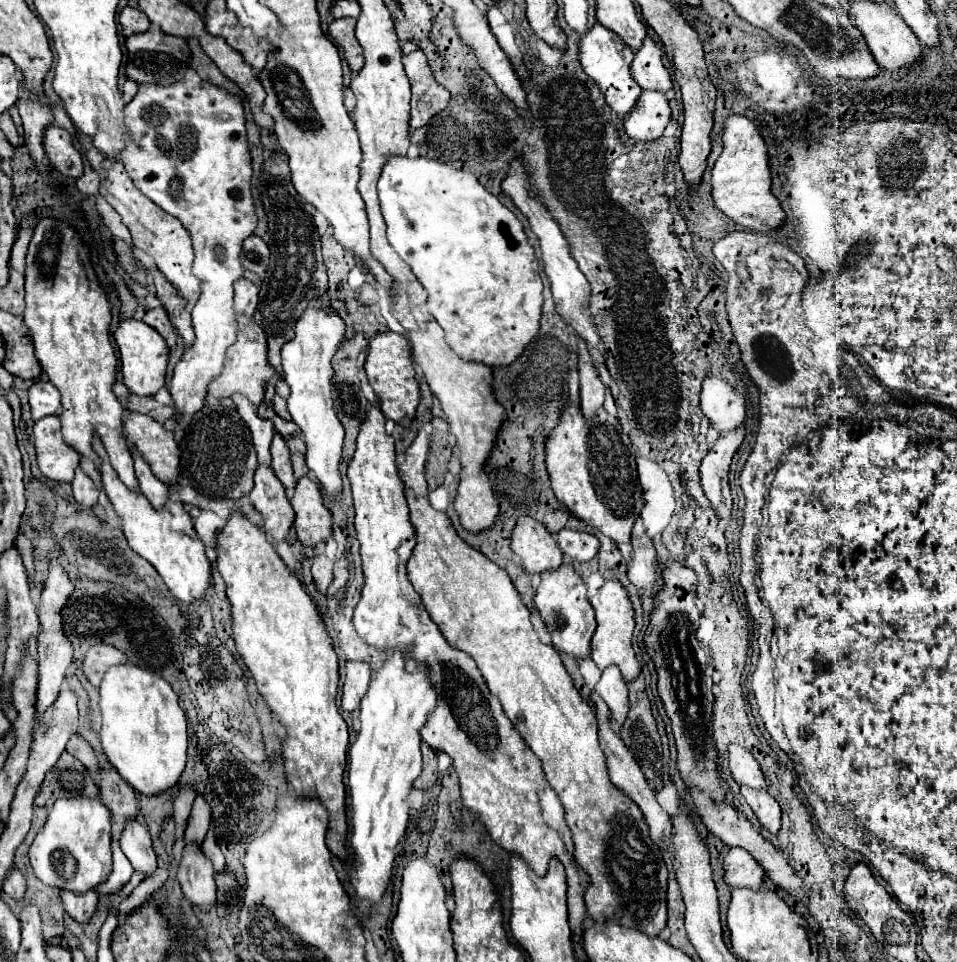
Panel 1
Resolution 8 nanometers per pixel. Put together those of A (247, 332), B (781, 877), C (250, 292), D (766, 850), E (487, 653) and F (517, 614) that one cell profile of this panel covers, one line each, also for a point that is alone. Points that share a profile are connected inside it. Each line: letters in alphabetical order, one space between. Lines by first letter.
A
B D
C
E F

